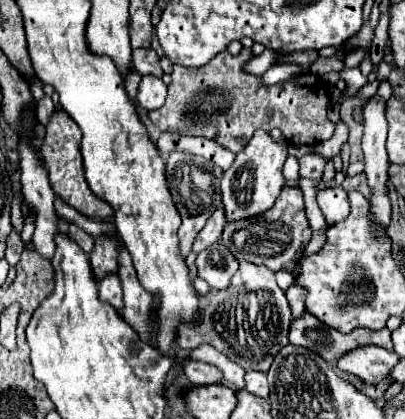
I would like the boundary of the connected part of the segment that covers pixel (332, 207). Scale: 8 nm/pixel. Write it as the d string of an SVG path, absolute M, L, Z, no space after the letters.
M337 182L321 188L317 194L317 202L319 202L319 208L321 208L329 226L345 220L351 212L347 190L343 186L339 186Z

